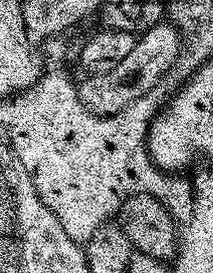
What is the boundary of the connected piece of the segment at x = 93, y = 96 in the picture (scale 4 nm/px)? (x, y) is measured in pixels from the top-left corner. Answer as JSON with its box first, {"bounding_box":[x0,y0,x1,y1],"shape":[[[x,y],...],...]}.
{"bounding_box":[77,21,181,115],"shape":[[[160,21],[138,36],[137,46],[125,61],[113,65],[113,69],[105,69],[94,73],[84,74],[79,83],[77,97],[81,105],[94,115],[116,115],[121,113],[133,101],[143,95],[150,95],[156,90],[163,74],[181,59],[181,31],[174,22]]]}

